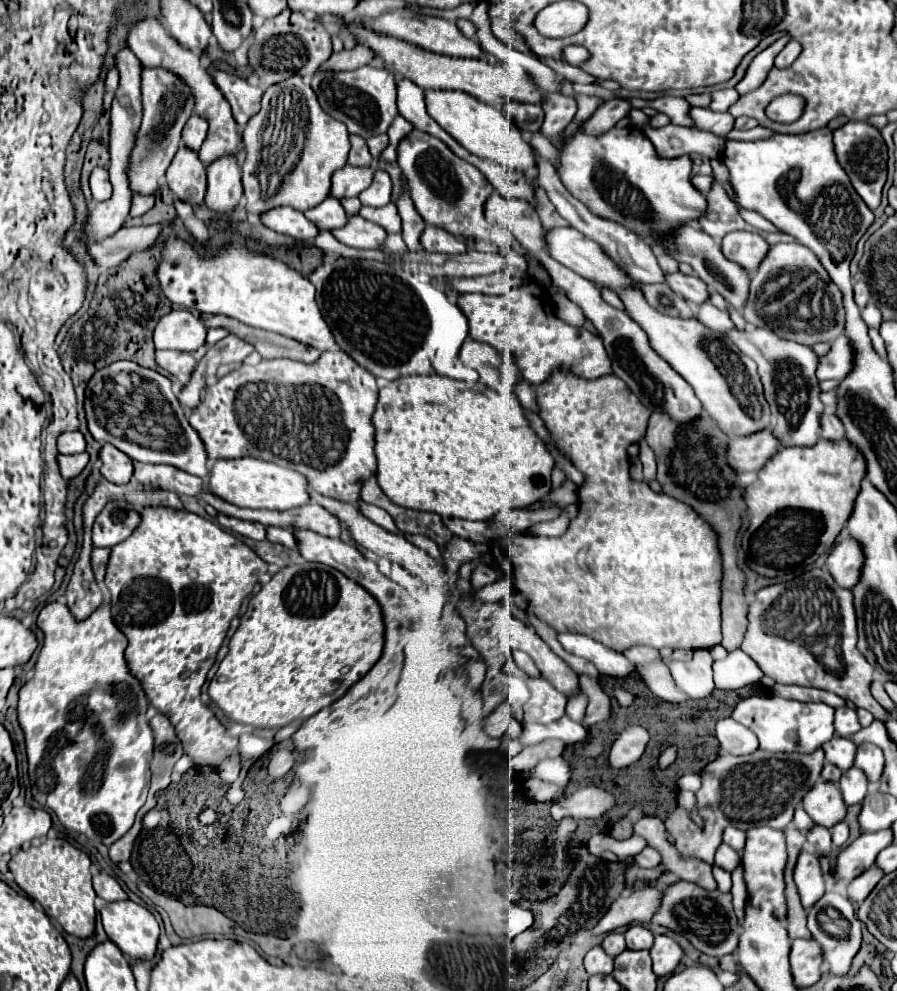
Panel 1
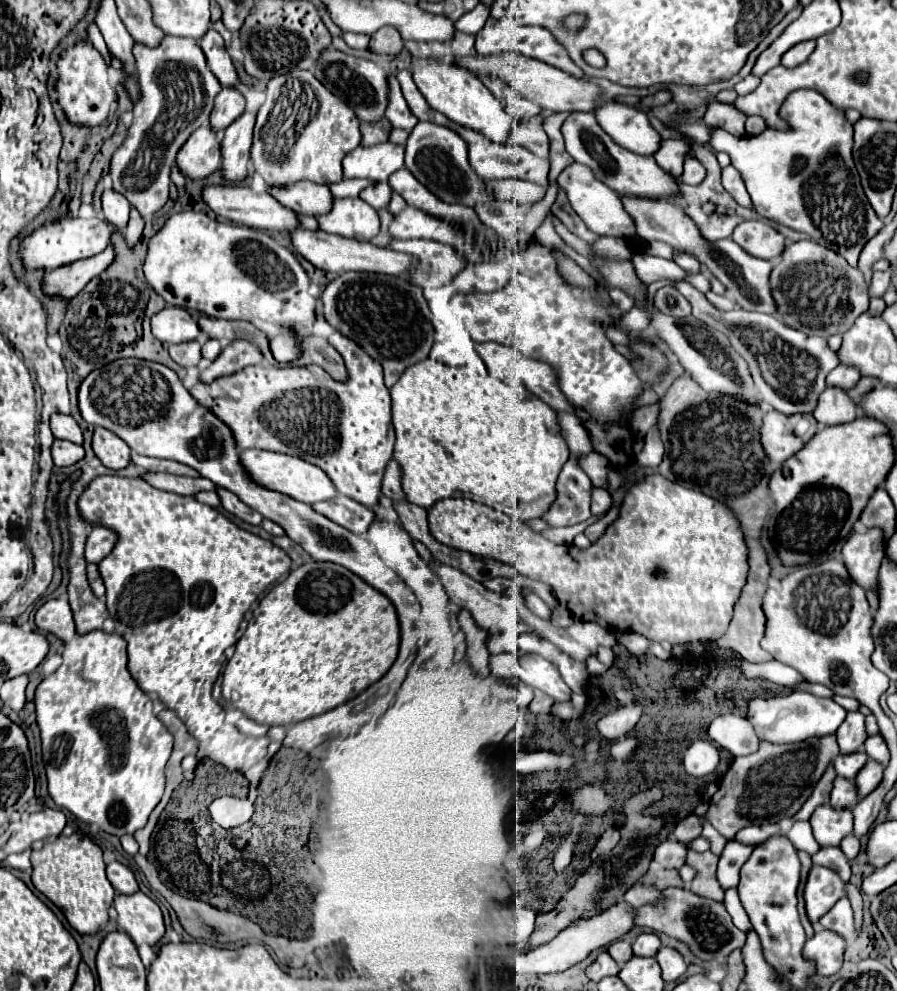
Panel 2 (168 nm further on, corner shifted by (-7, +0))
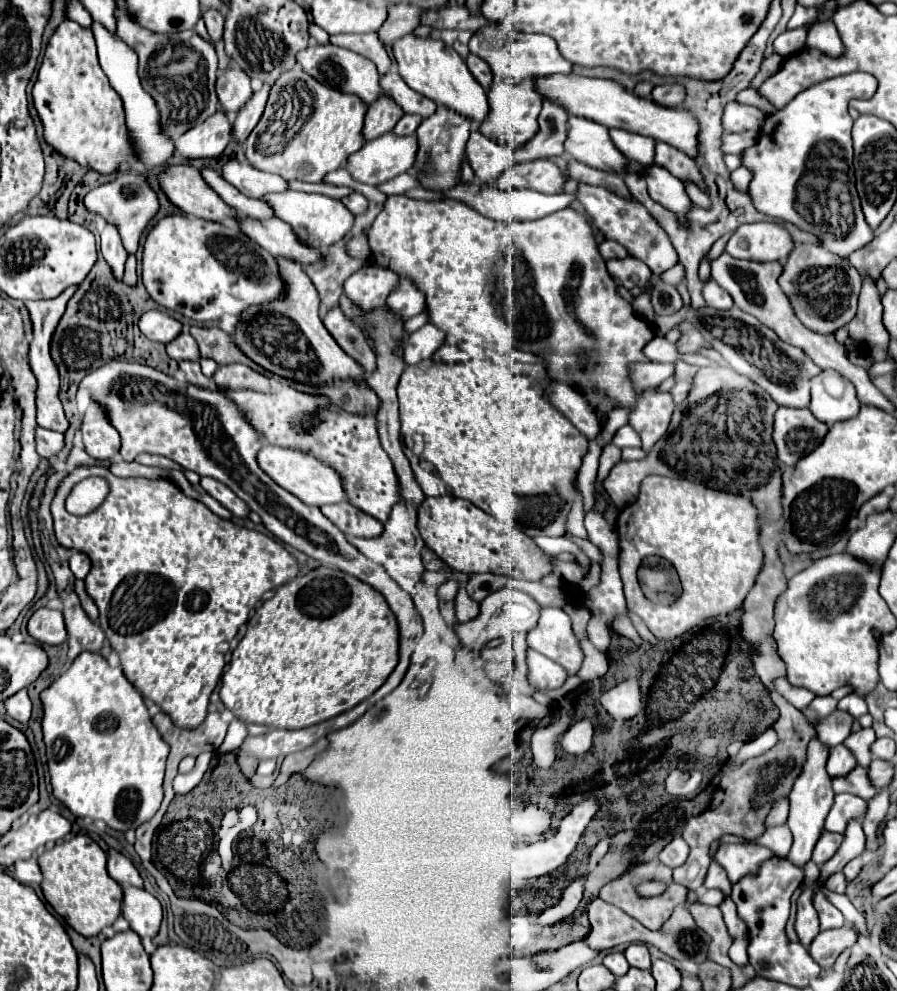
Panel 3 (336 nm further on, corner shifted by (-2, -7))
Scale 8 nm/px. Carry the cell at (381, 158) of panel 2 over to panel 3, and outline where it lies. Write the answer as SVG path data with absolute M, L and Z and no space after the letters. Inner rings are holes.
M389 132L377 140L365 142L361 150L347 158L343 168L353 180L379 186L409 172L411 162L415 162L415 136L395 136Z

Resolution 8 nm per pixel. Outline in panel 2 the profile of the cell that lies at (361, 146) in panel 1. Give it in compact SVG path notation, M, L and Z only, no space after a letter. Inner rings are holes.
M384 117L384 119L380 119L380 123L362 123L360 131L362 131L362 145L370 147L370 145L378 145L378 143L388 141L392 125Z

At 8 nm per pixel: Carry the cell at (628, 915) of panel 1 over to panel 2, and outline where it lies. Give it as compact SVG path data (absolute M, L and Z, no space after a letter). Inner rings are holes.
M616 903L610 909L602 911L596 917L588 917L588 919L576 919L572 925L568 925L564 931L560 931L552 941L538 945L536 949L528 951L528 953L518 953L514 957L514 971L518 975L548 975L548 973L560 973L566 971L572 965L578 965L580 961L584 961L592 951L606 947L614 941L618 941L622 935L626 935L632 925L634 925L634 913L630 911L632 907L628 903Z

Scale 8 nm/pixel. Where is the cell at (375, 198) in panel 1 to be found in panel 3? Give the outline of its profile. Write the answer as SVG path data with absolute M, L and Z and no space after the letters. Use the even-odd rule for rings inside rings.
M349 194L341 200L353 214L363 214L369 206L369 200L363 196L363 194Z

